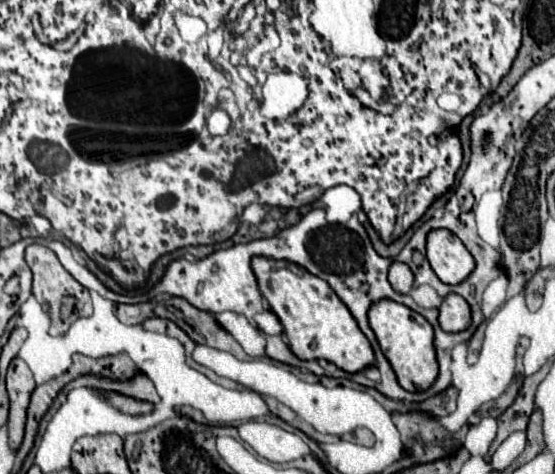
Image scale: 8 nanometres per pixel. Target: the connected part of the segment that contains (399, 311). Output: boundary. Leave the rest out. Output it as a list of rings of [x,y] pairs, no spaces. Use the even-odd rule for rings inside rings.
[[[378,301],[370,307],[368,311],[370,317],[370,327],[376,333],[376,339],[382,347],[382,353],[390,361],[392,369],[396,371],[398,383],[410,391],[416,393],[430,389],[430,385],[438,377],[438,361],[436,361],[436,351],[434,351],[434,329],[432,325],[418,313],[410,311],[404,305],[398,305],[394,301]]]

